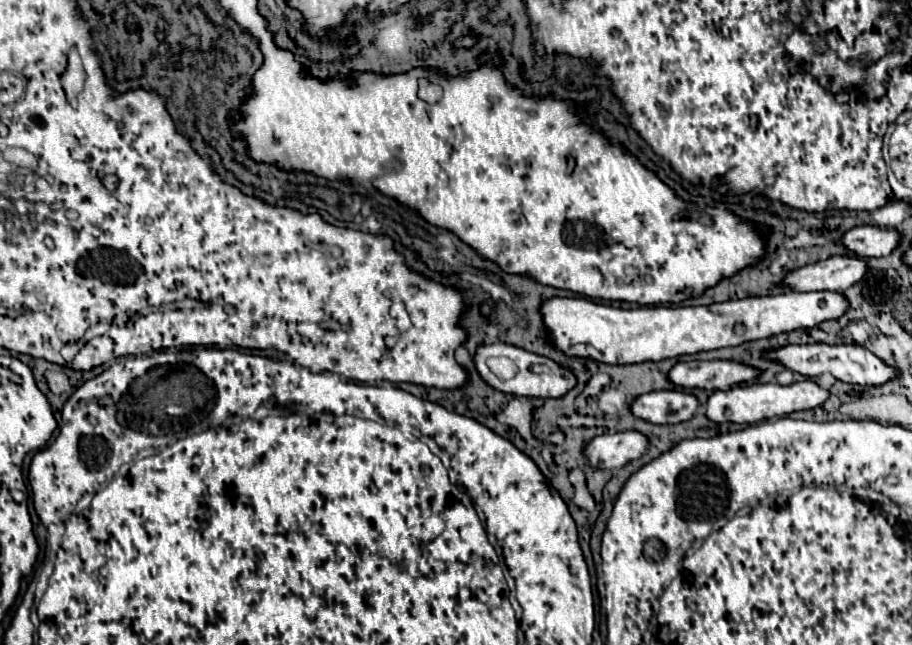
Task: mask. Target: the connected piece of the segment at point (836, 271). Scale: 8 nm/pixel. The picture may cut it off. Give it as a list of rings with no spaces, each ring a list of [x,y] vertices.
[[[831,255],[825,261],[805,265],[785,277],[793,291],[831,291],[849,289],[867,273],[867,261],[855,255]]]

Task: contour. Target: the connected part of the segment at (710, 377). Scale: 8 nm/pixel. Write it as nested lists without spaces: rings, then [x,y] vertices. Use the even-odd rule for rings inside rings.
[[[689,361],[677,363],[669,371],[669,379],[679,387],[689,389],[729,389],[739,383],[753,381],[761,375],[761,369],[739,361]]]

